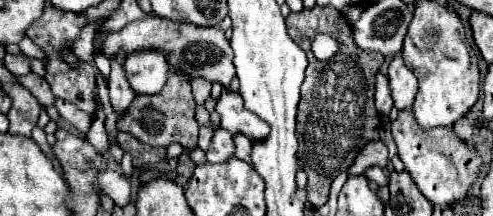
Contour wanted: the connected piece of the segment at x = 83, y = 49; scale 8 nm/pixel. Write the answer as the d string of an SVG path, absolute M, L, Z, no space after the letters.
M100 19L100 21L89 24L85 26L79 37L75 39L71 45L72 53L79 59L82 60L90 65L94 65L93 59L93 40L95 37L96 28L99 25L102 25L106 19Z

